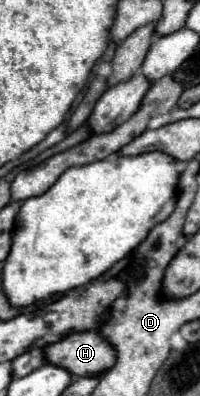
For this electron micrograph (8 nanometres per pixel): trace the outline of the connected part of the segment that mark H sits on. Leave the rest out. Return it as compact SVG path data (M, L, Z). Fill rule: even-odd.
M100 330L74 332L46 348L50 364L66 368L74 376L98 376L114 366L114 348Z

